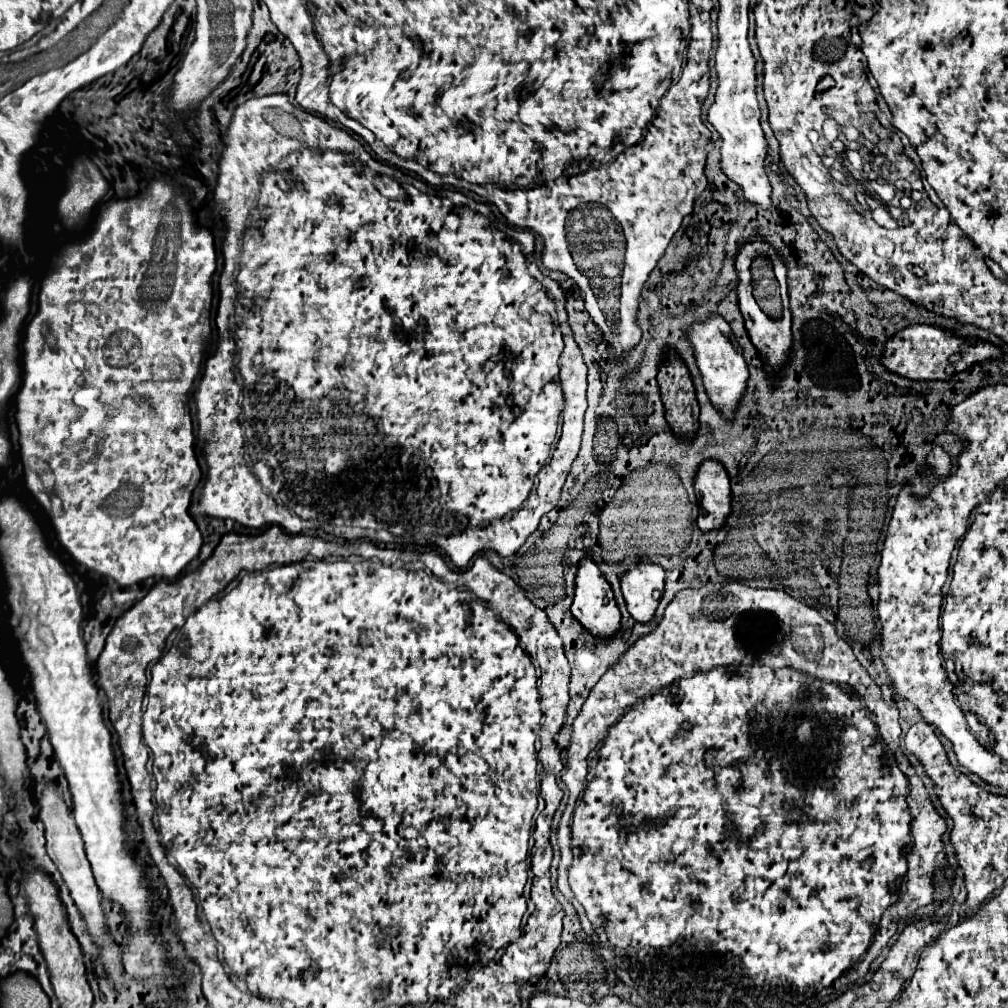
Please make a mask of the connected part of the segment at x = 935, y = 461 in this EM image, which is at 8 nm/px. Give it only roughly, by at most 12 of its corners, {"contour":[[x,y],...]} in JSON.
{"contour":[[935,446],[927,458],[937,476],[947,476],[951,458],[941,446]]}

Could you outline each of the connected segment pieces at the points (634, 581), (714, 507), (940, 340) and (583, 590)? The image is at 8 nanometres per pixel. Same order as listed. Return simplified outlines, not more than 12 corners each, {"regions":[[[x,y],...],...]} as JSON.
{"regions":[[[637,564],[621,578],[627,610],[653,620],[665,572]],[[717,460],[695,478],[701,532],[729,516],[729,476]],[[913,324],[881,364],[909,380],[949,380],[999,348]],[[591,556],[581,560],[571,612],[595,638],[621,614]]]}

